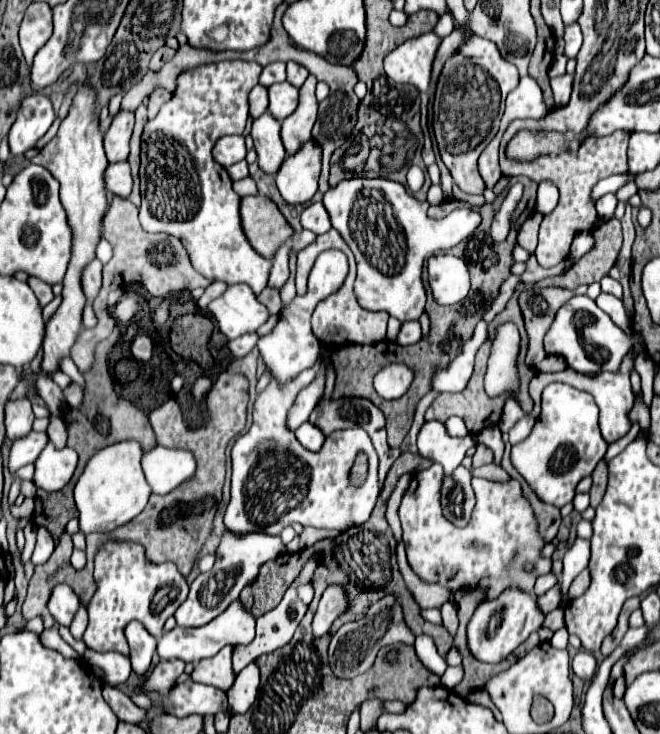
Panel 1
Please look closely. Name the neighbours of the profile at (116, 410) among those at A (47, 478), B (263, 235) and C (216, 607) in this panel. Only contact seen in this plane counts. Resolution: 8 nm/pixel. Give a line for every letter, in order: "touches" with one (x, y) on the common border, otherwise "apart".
A: touches (77, 458)
B: apart
C: apart

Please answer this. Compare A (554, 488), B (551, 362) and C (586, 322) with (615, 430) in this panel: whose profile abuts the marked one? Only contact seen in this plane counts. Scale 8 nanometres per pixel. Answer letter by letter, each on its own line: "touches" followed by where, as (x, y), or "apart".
A: touches (584, 392)
B: touches (551, 372)
C: touches (600, 371)

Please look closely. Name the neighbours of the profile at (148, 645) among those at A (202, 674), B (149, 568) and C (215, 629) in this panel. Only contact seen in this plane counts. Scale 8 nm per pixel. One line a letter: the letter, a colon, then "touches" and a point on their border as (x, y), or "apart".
A: apart
B: touches (144, 628)
C: touches (156, 647)

